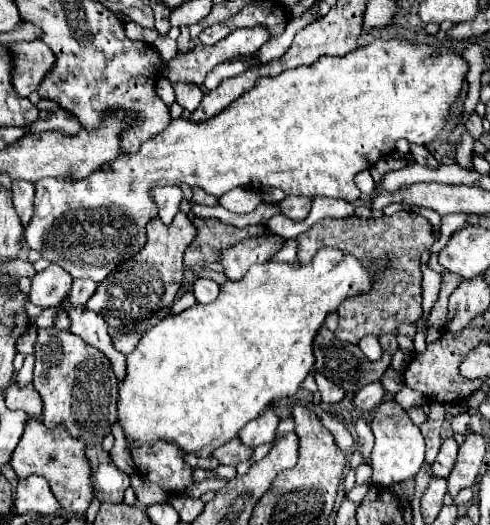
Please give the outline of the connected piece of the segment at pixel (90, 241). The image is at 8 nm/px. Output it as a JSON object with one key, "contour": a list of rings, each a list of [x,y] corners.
{"contour":[[[373,40],[369,46],[357,48],[357,50],[349,52],[349,54],[345,54],[345,56],[323,56],[313,66],[301,66],[301,68],[295,68],[295,70],[285,70],[285,72],[281,72],[275,78],[261,78],[261,80],[255,82],[255,86],[249,92],[241,94],[223,112],[219,112],[217,116],[213,116],[213,118],[209,118],[205,122],[193,122],[193,120],[185,120],[185,118],[171,120],[171,124],[161,134],[157,134],[155,138],[151,138],[145,144],[141,144],[141,148],[137,152],[119,154],[109,164],[109,170],[95,170],[93,174],[89,174],[87,178],[81,178],[81,180],[75,180],[71,176],[37,180],[37,184],[35,184],[35,202],[33,202],[35,210],[33,210],[33,216],[31,216],[29,224],[23,228],[25,246],[31,248],[31,250],[37,250],[43,260],[49,260],[51,264],[59,264],[65,272],[69,272],[73,276],[73,280],[89,278],[89,280],[99,284],[117,266],[121,266],[123,262],[131,260],[145,246],[145,242],[147,242],[145,224],[157,216],[157,206],[155,206],[155,202],[153,202],[153,198],[149,194],[155,186],[187,184],[189,188],[203,188],[207,194],[213,194],[217,198],[223,196],[225,192],[233,190],[233,188],[239,188],[239,186],[251,188],[251,190],[281,188],[285,192],[285,196],[293,196],[293,194],[295,196],[297,194],[303,194],[303,196],[329,196],[329,198],[341,198],[341,200],[347,200],[347,202],[357,202],[359,196],[361,196],[361,192],[359,192],[359,188],[355,186],[355,180],[353,180],[357,172],[367,170],[377,160],[389,156],[389,152],[395,150],[395,142],[401,140],[401,138],[405,138],[405,140],[409,140],[413,144],[423,144],[425,146],[443,130],[445,116],[449,114],[451,104],[457,100],[457,96],[461,92],[461,86],[463,86],[467,70],[469,70],[467,62],[459,54],[451,52],[449,48],[419,46],[419,44],[409,44],[405,40]]]}

